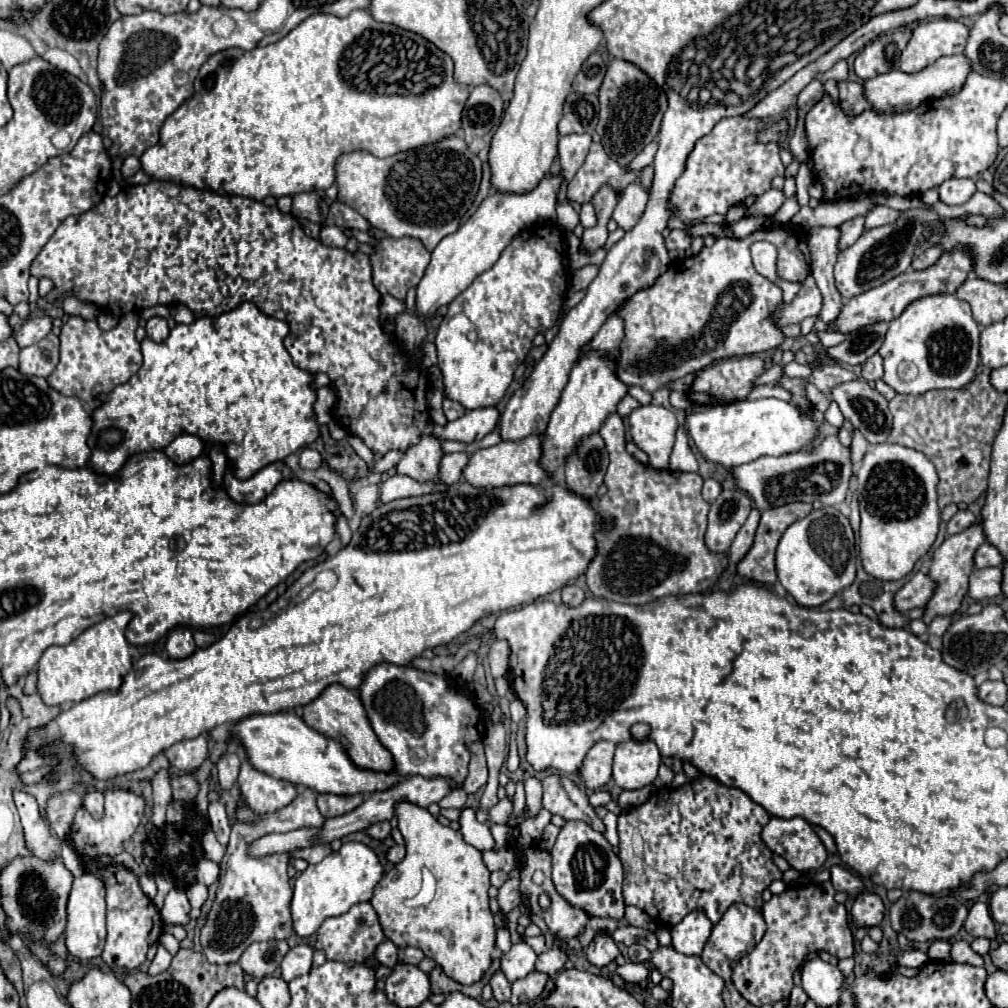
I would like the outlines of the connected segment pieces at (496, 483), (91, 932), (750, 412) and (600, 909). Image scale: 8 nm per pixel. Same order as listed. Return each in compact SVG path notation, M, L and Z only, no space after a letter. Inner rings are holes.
M530 435L522 441L508 441L508 443L498 443L488 449L478 449L472 457L468 467L464 469L464 477L470 485L474 487L504 487L504 485L518 485L518 483L532 483L540 485L550 479L550 473L542 469L540 459L542 459L542 435Z
M80 875L72 881L72 891L68 899L68 925L64 931L66 947L76 959L100 957L106 941L106 901L104 901L104 883L94 875Z
M756 399L756 401L738 401L730 405L718 405L706 411L686 409L688 431L694 439L700 455L724 469L750 463L762 455L786 455L800 451L818 435L818 425L824 419L820 411L814 411L814 417L808 419L798 407L792 407L780 399Z
M566 821L550 855L552 883L572 907L596 917L612 917L618 921L624 917L626 905L622 899L622 861L600 831L592 829L586 821Z

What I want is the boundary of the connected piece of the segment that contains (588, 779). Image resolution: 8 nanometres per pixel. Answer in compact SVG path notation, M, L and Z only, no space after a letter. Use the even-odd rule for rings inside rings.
M598 741L584 757L582 769L578 769L578 777L584 787L590 791L602 789L612 777L612 757L616 745L610 741Z

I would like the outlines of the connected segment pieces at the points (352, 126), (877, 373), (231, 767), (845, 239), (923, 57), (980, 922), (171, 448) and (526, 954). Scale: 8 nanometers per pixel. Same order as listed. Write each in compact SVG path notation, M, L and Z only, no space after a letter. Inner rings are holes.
M356 9L348 17L336 17L330 13L316 13L304 19L298 27L294 27L282 41L266 47L256 47L250 51L242 49L226 49L214 53L202 67L194 81L194 95L182 103L162 125L160 141L150 147L142 157L142 169L152 179L168 179L182 185L192 185L198 189L212 189L220 195L240 195L262 201L267 196L280 198L282 195L296 195L302 191L324 191L334 183L334 163L342 153L364 149L376 157L392 157L400 151L424 147L430 143L438 143L450 135L460 131L460 117L464 105L468 101L470 87L454 81L454 63L452 59L440 51L434 43L424 37L404 31L396 25L378 23L370 17L366 9Z
M878 353L862 363L862 377L866 381L878 381L882 377L882 357Z
M224 753L218 763L218 779L220 779L220 787L222 789L230 789L238 777L240 771L240 759L236 753Z
M858 215L858 217L854 217L854 219L850 219L850 221L840 225L840 231L842 231L840 249L850 247L862 235L862 231L864 231L864 219L866 219L864 215Z
M954 19L922 21L914 27L912 39L900 57L904 73L918 73L932 65L936 59L964 51L968 27Z
M974 903L974 907L968 913L968 919L964 923L964 929L972 937L984 937L984 939L990 939L990 941L996 939L996 925L994 925L990 911L984 903Z
M178 435L166 449L164 453L176 463L176 465L186 465L192 463L196 457L200 457L204 451L204 441L196 435Z
M512 943L512 947L502 955L502 971L508 981L516 981L534 971L536 953L528 943Z

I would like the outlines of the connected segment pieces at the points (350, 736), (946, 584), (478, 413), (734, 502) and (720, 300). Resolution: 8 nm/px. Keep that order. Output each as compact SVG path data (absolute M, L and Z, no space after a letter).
M330 685L326 687L310 705L304 707L304 723L312 729L316 729L318 733L338 739L344 749L348 751L350 759L364 769L372 769L372 771L390 771L392 769L392 755L388 749L384 749L380 745L380 741L376 739L370 721L366 717L366 711L362 707L362 701L358 699L358 695L342 685Z
M976 523L976 525L972 525L970 529L966 529L966 531L958 533L958 535L950 535L950 537L934 551L928 577L936 583L936 587L934 587L932 597L928 599L928 603L926 603L926 607L924 607L924 617L922 617L922 621L924 621L926 625L930 625L934 617L952 615L952 613L960 607L960 603L962 603L962 599L964 599L964 595L966 595L966 591L968 591L968 577L970 577L970 573L972 573L972 569L974 569L974 559L972 559L972 557L974 557L974 551L976 551L982 543L984 543L984 533L982 533L982 527Z
M496 407L472 409L472 411L466 411L464 417L448 423L446 427L434 425L434 437L472 443L472 441L478 441L484 435L492 433L494 425L498 423L498 417L500 417L500 413Z
M726 485L710 505L706 545L710 551L728 551L736 533L752 511L752 499L738 487Z
M788 225L772 227L766 231L756 231L744 239L718 237L712 247L704 247L696 257L674 261L664 275L656 279L656 283L648 289L632 295L620 309L620 317L624 319L624 341L622 353L618 359L618 377L626 385L640 385L646 391L656 391L670 381L676 381L688 373L696 373L710 365L716 359L724 357L740 357L762 351L772 351L782 345L786 339L782 329L772 321L772 313L782 305L782 289L762 277L750 259L750 245L754 241L770 241L778 249L776 269L778 275L792 283L804 283L810 275L810 249L806 235L802 231L790 231Z

